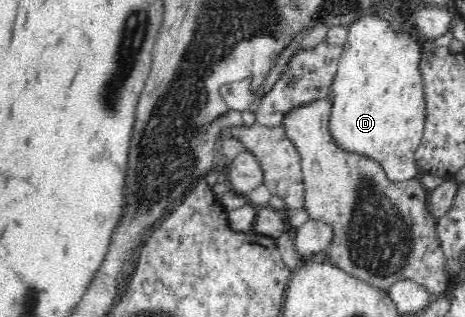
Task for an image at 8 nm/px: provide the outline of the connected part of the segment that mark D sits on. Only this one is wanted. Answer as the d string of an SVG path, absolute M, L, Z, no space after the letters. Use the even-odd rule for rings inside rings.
M363 17L347 26L343 52L330 85L327 126L332 145L340 153L350 153L359 160L374 161L392 182L408 182L418 171L415 154L423 137L426 113L422 78L418 72L423 44L410 35L409 28L388 26L382 20Z

